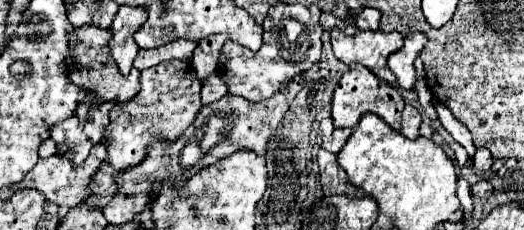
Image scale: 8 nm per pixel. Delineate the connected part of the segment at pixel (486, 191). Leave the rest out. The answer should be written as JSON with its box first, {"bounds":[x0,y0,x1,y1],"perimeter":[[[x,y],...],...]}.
{"bounds":[470,179,494,199],"perimeter":[[[482,179],[482,181],[474,183],[470,191],[472,191],[472,195],[476,195],[476,197],[480,197],[480,199],[488,199],[488,197],[494,193],[494,187],[492,187],[486,179]]]}

